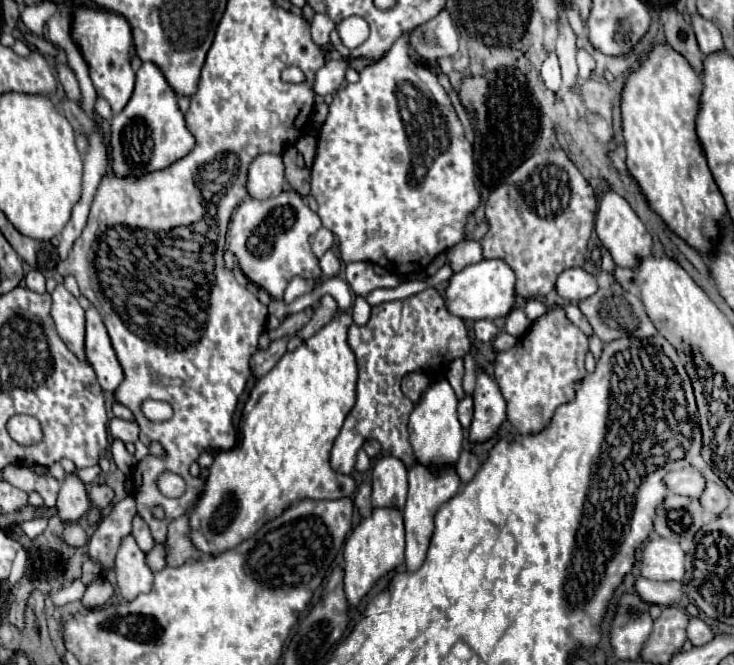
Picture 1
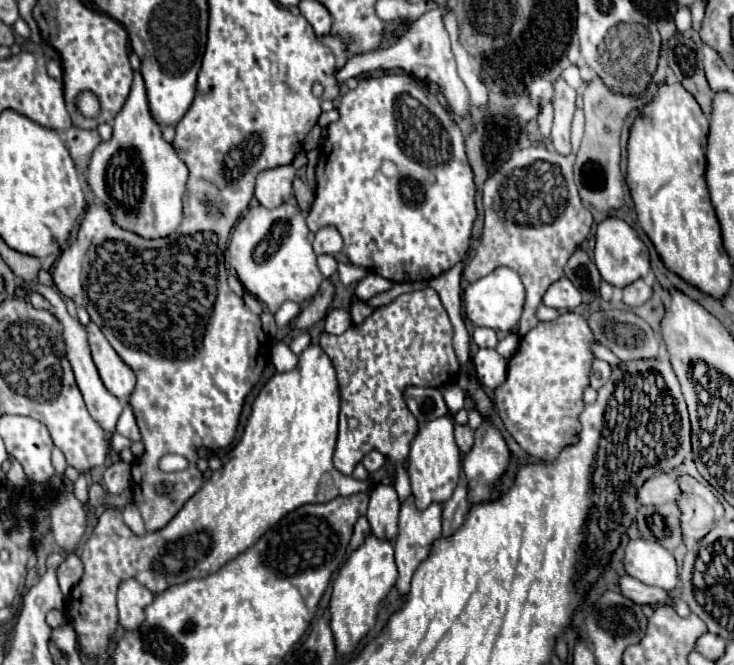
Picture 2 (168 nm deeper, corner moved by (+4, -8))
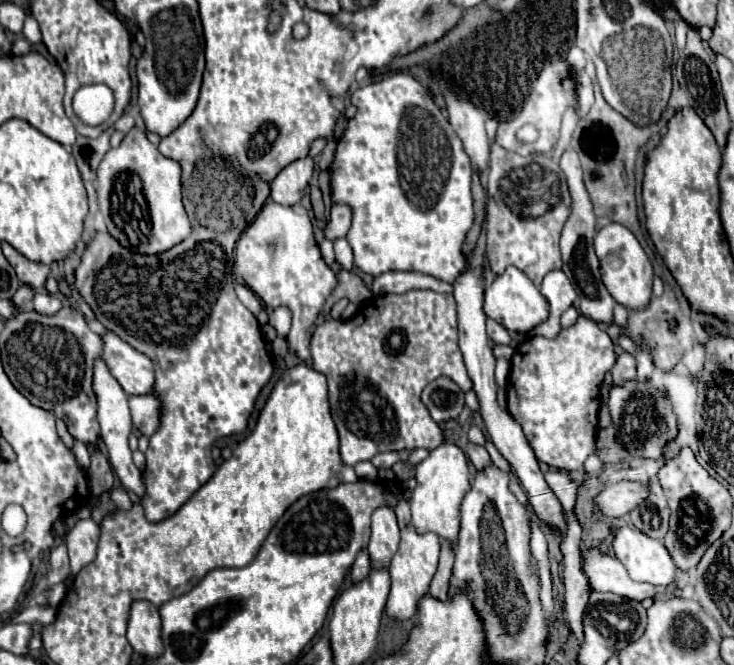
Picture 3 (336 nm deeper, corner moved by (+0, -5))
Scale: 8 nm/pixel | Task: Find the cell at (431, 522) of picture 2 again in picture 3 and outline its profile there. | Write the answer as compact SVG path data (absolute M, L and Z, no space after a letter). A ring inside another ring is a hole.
M407 527L401 531L399 549L389 565L391 591L389 591L389 599L387 599L387 607L385 607L385 613L389 617L393 617L397 621L407 621L407 619L415 617L421 597L425 597L429 591L431 579L437 569L437 559L439 559L439 537L435 533L419 535L413 531L413 527Z

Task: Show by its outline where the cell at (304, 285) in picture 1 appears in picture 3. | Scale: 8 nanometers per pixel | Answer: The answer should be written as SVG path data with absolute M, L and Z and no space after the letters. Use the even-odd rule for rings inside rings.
M277 307L269 315L269 325L277 331L279 337L287 337L287 333L291 329L291 311L285 309L285 307Z

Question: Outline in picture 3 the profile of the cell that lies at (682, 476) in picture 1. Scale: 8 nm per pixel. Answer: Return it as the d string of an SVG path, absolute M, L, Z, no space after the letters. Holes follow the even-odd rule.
M621 481L617 485L609 485L603 491L599 491L593 503L607 517L623 517L625 513L635 509L645 497L647 497L645 483Z

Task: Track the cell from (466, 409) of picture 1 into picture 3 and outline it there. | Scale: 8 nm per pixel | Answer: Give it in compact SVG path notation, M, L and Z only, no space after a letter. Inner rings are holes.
M467 443L465 455L467 455L467 459L475 465L475 469L477 469L477 471L481 471L481 469L485 469L485 467L493 465L493 461L491 461L491 457L489 457L487 449L485 449L485 447L481 447L481 445Z

